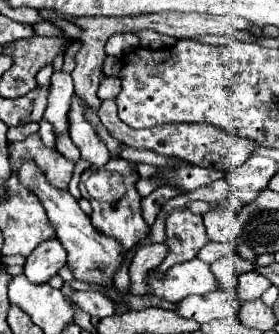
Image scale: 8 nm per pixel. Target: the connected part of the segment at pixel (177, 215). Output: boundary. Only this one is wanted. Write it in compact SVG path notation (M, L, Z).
M176 208L166 216L166 246L168 256L160 266L150 270L150 276L162 278L168 268L176 262L186 262L196 258L198 250L208 244L208 236L202 224L202 216L192 214L188 208Z

